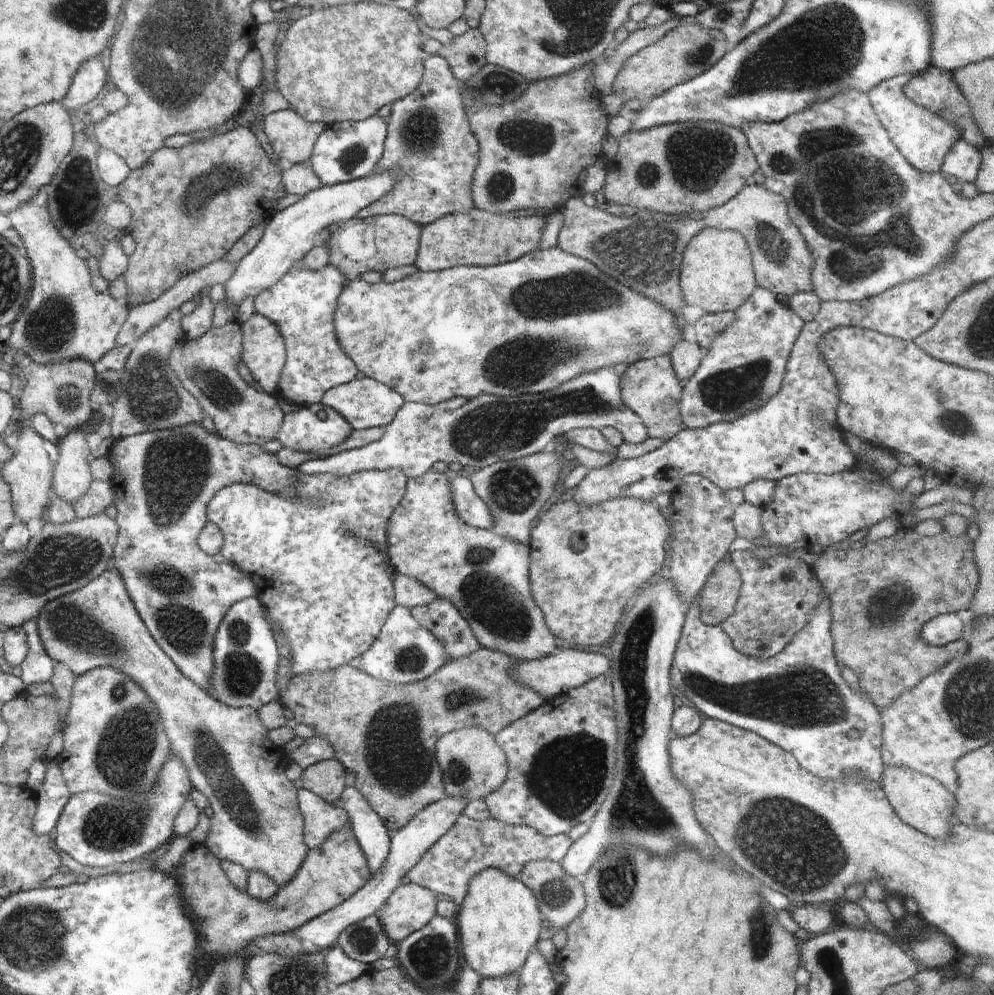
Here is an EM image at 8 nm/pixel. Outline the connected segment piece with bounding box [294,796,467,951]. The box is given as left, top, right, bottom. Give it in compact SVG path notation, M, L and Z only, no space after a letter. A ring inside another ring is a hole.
M445 796L423 808L406 826L397 830L392 836L388 856L379 871L371 875L369 881L360 890L332 910L299 926L294 930L295 935L311 950L330 949L336 944L337 938L345 928L370 915L378 915L388 897L400 886L400 879L404 878L404 875L418 864L423 854L454 826L466 803L464 797Z

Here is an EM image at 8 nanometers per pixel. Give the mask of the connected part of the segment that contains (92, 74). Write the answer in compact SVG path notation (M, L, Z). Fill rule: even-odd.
M103 58L84 63L73 78L71 92L63 98L64 106L67 106L68 110L74 110L78 106L88 104L100 94L100 90L104 88L107 81L108 72Z

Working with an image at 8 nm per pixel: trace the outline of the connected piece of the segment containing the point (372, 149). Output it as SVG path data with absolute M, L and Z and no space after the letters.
M378 114L363 121L344 121L335 126L326 126L316 139L313 155L308 162L324 186L369 177L375 174L378 161L382 158L387 132L387 122Z

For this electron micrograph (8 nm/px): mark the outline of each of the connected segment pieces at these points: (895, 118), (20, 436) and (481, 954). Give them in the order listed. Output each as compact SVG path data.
M896 75L882 81L867 92L878 120L887 130L892 142L910 165L925 173L941 170L941 164L951 146L959 139L959 130L938 118L932 111L912 102L905 94L904 87L912 75Z
M28 425L23 429L15 426L6 433L6 437L2 441L6 446L9 446L10 449L15 450L15 456L4 464L1 469L1 475L11 487L11 498L12 502L14 502L15 514L18 521L27 526L28 522L30 522L32 518L36 518L36 516L40 516L40 514L43 514L43 516L46 517L47 508L51 502L49 499L49 492L50 488L52 488L52 462L50 462L50 458L46 456L46 450L42 448L42 444L44 444L44 442L42 442L42 438L38 436L38 433L34 432L31 425Z
M492 867L481 870L470 879L467 893L455 918L462 961L468 963L481 978L501 977L519 971L530 951L534 950L540 940L538 936L542 921L534 893L523 882L520 882L520 879L509 877L504 871Z

